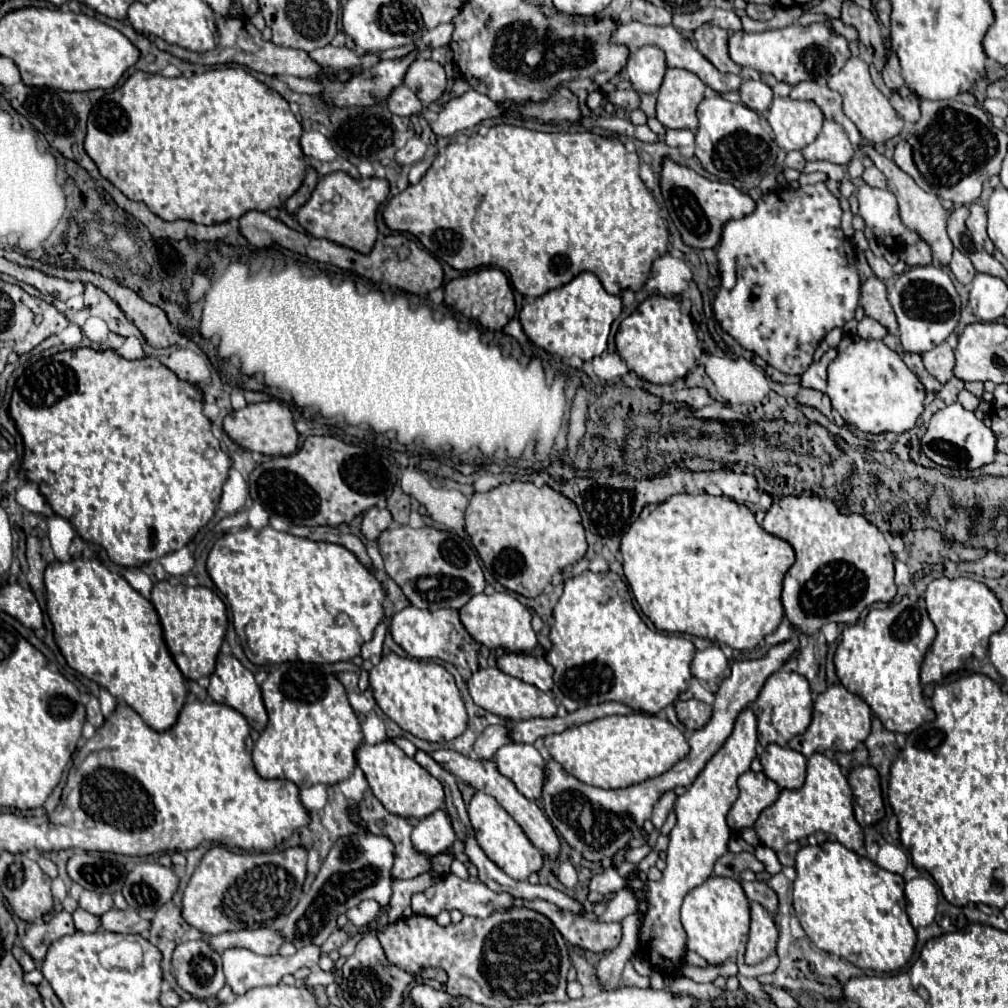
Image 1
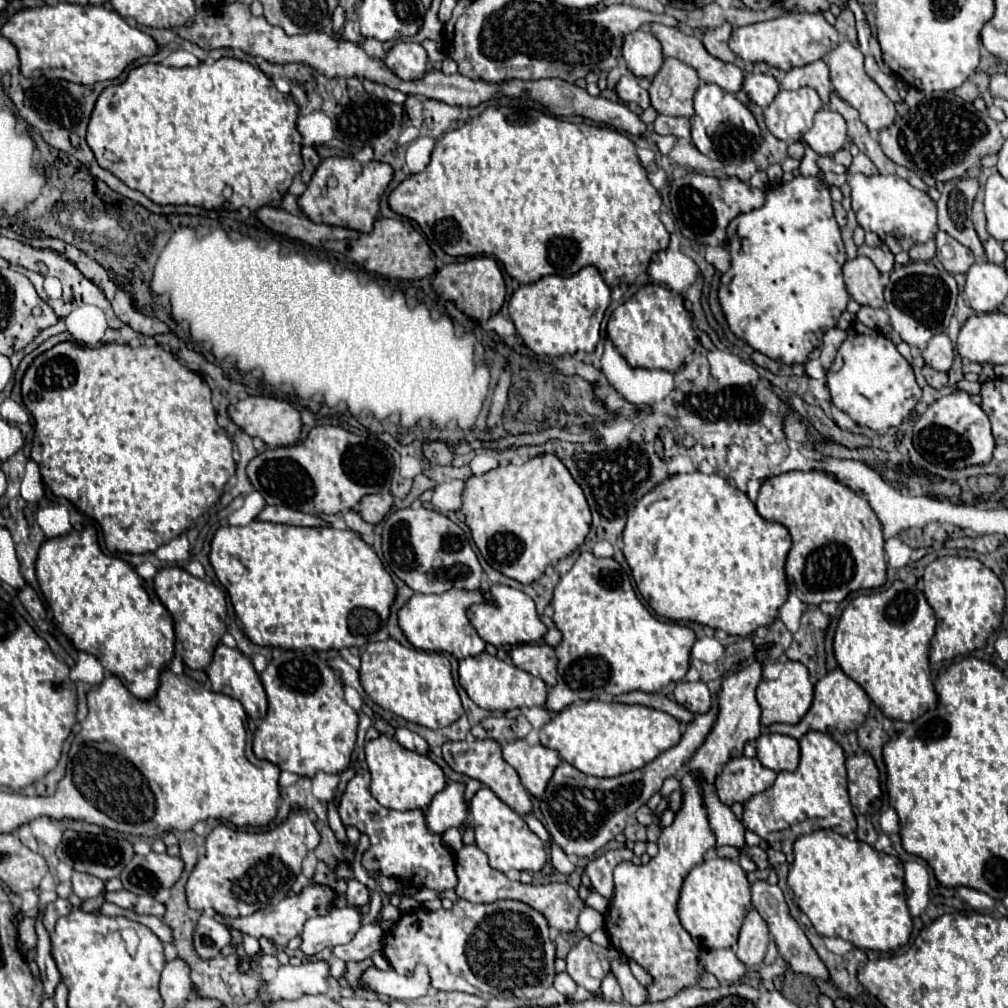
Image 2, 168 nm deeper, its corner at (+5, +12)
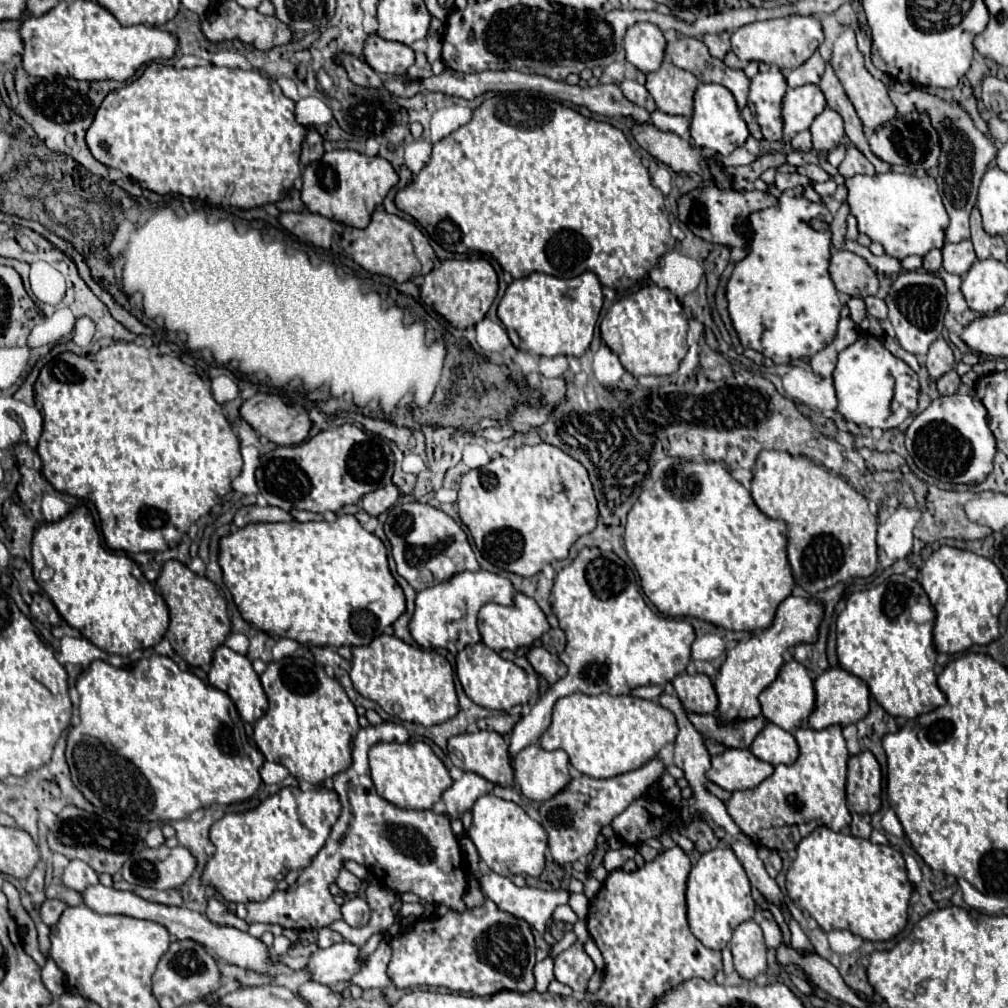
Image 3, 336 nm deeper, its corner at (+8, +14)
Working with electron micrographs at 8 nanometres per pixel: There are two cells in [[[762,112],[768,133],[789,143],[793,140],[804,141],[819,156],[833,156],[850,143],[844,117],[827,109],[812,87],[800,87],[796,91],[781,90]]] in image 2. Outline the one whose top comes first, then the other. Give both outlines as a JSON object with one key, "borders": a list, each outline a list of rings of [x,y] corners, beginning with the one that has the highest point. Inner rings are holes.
{"borders":[[[[800,87],[796,91],[780,91],[772,100],[772,103],[762,109],[763,120],[766,125],[766,131],[781,141],[793,142],[793,140],[801,140],[809,129],[813,126],[814,117],[824,104],[818,92],[812,87]]],[[[824,105],[816,112],[813,126],[801,141],[819,156],[833,156],[850,143],[846,121],[842,115]]]]}

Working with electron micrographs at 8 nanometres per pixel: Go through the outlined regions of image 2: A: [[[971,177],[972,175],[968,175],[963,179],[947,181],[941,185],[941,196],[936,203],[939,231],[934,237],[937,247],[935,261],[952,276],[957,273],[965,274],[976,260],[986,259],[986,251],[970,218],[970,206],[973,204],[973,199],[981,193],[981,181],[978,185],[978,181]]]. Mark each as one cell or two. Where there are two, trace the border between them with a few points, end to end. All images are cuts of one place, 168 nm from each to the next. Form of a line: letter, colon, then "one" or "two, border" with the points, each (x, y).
A: two, border (939, 230), (944, 230), (961, 242), (977, 259)

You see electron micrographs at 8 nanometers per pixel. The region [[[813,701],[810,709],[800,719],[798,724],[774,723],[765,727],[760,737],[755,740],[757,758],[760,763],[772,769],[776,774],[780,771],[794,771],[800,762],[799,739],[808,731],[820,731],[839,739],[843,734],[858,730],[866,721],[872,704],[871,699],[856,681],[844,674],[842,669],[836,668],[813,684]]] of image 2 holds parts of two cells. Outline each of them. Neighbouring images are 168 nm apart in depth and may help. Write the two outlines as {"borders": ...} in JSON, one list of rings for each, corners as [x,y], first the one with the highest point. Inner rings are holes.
{"borders":[[[[836,668],[827,672],[824,677],[813,684],[813,690],[812,706],[798,724],[774,723],[770,727],[765,727],[764,731],[788,735],[788,737],[796,740],[802,738],[808,731],[820,731],[820,733],[826,733],[835,739],[839,739],[847,732],[858,730],[858,727],[861,727],[862,723],[866,721],[872,704],[871,699],[856,681],[844,674],[842,669]]],[[[763,731],[755,740],[757,758],[760,763],[772,769],[776,774],[780,771],[794,771],[800,762],[799,740]]]]}

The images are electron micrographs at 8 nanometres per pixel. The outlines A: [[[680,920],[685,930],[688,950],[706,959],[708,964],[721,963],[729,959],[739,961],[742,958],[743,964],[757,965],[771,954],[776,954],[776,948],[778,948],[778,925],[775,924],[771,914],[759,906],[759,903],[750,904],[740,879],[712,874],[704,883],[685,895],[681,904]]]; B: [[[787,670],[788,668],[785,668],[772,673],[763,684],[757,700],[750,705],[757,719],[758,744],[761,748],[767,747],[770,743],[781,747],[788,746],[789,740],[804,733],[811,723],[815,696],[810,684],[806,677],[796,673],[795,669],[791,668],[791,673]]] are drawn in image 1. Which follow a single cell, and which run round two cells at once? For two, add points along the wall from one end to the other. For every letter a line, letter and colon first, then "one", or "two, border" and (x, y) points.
A: two, border (750, 904), (749, 930), (742, 957)
B: one

